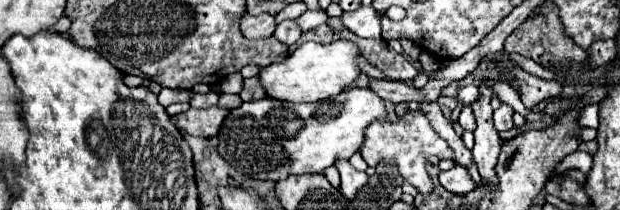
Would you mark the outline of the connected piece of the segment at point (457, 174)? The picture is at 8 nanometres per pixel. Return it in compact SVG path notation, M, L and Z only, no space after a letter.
M456 164L454 168L450 168L446 172L440 172L440 184L446 190L454 192L454 194L470 192L470 188L476 186L474 180L472 180L472 176L470 176L470 172L464 166L460 166L460 164Z

